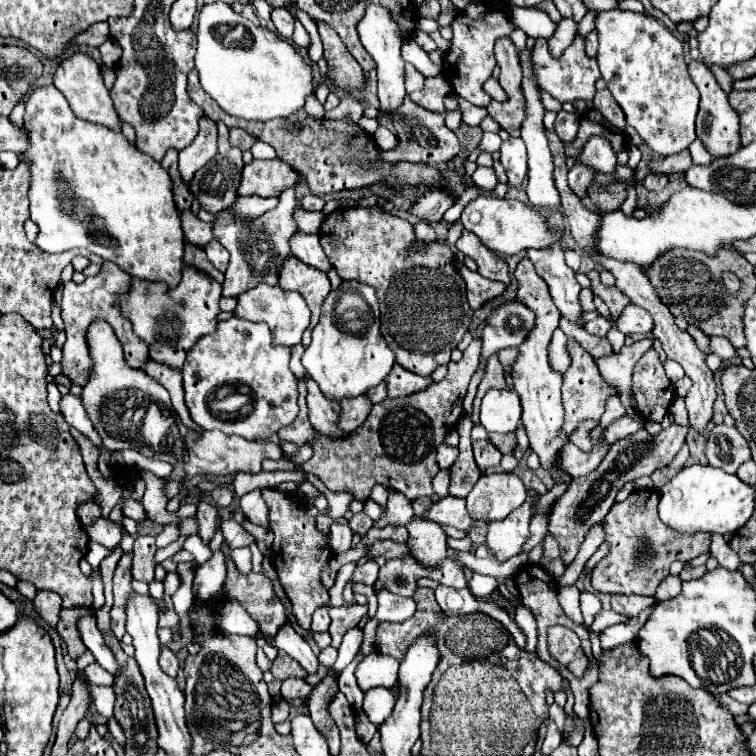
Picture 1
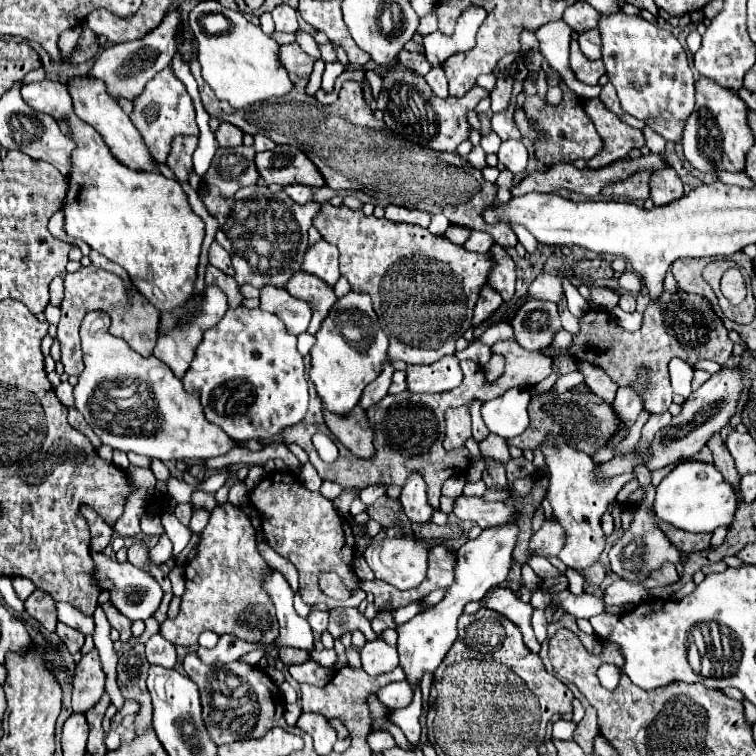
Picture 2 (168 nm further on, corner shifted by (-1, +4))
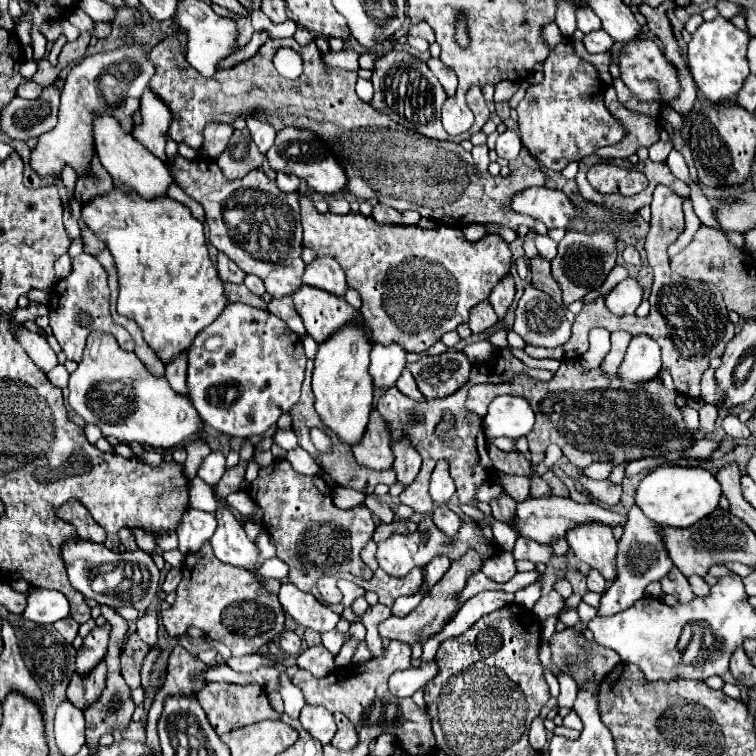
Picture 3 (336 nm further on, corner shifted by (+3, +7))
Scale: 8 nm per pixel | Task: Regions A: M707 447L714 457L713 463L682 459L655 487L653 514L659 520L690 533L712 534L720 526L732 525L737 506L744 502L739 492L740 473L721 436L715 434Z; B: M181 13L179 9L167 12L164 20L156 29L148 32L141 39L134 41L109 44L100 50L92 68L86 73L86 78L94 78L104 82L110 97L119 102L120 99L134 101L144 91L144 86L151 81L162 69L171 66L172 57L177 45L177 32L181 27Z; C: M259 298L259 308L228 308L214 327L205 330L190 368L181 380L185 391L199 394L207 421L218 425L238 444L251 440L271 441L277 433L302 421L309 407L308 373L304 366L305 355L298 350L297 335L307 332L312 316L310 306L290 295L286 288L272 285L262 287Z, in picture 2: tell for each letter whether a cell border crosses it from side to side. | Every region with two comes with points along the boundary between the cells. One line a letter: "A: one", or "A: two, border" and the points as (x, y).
A: two, border (713, 463), (713, 466), (735, 490), (736, 502), (738, 504)
B: one
C: two, border (259, 308), (275, 314), (285, 328), (296, 336)

